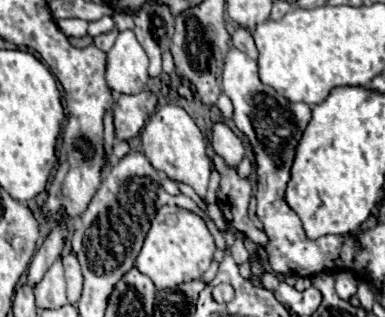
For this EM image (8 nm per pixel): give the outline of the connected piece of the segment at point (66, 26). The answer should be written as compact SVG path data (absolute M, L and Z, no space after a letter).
M70 18L70 20L58 20L56 24L66 36L86 36L86 28L88 28L86 20Z

